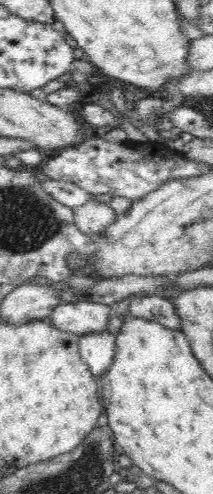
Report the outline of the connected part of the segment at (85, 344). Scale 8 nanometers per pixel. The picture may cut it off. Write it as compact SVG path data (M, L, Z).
M94 331L86 335L78 335L80 340L80 356L82 361L90 366L90 372L95 377L104 377L110 365L114 363L116 351L116 336L104 331Z

